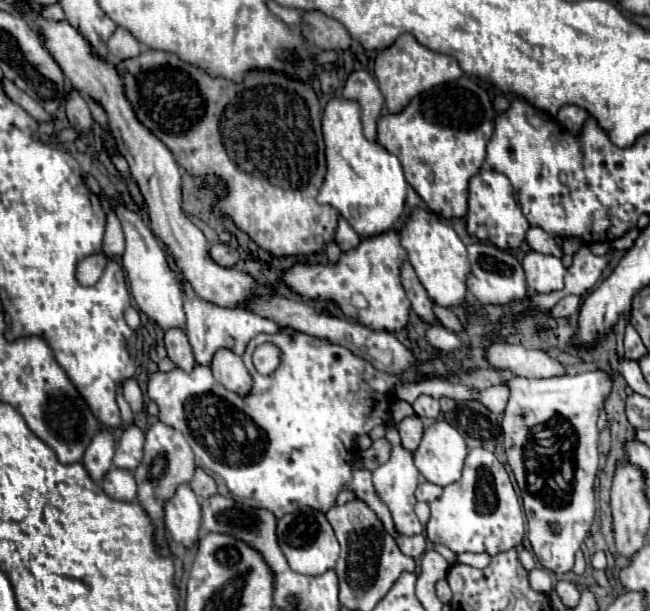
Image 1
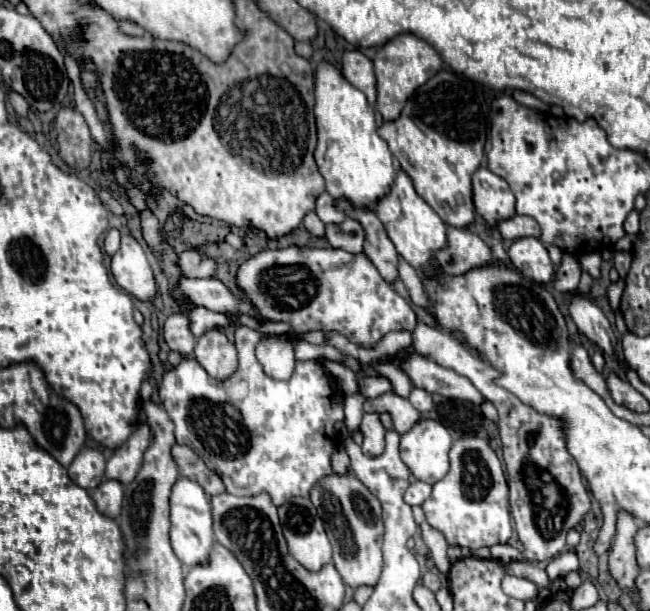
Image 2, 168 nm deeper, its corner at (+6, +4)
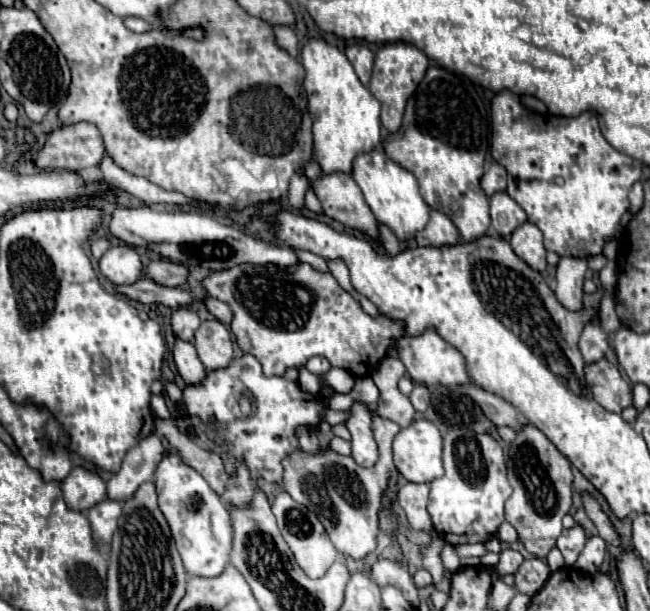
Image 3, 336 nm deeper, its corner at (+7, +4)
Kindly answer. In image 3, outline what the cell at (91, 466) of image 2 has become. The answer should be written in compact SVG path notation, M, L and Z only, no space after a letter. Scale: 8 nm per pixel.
M85 466L73 468L71 474L61 482L61 490L67 506L81 512L89 510L89 506L95 506L107 496L103 478Z

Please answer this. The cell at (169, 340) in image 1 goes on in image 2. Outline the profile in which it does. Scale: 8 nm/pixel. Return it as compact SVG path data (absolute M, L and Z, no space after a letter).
M184 312L168 316L168 320L164 324L164 338L166 338L166 344L170 346L170 350L180 352L184 356L192 354L196 340L190 330L190 320Z

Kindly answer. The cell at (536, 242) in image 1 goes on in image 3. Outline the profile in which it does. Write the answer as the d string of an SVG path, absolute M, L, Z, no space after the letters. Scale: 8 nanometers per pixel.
M499 192L491 198L491 226L495 234L507 240L525 222L525 210L513 198L509 198L509 194Z

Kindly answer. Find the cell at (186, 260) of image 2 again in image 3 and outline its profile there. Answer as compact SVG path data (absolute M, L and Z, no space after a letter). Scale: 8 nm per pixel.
M157 258L157 260L149 262L147 276L163 286L183 286L183 284L187 284L189 270L183 264L171 262L167 258Z

